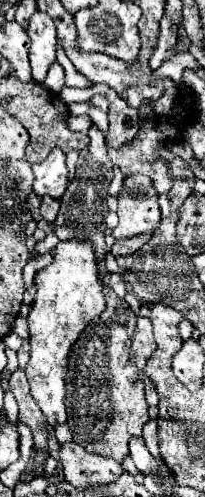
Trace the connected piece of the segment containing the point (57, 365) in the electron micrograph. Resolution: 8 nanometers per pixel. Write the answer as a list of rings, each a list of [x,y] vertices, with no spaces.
[[[59,241],[53,249],[53,263],[41,269],[35,277],[37,297],[27,315],[31,331],[31,359],[27,363],[27,379],[31,385],[31,397],[45,413],[49,425],[65,423],[65,373],[71,345],[87,323],[103,313],[105,297],[95,269],[95,253],[89,241]]]

